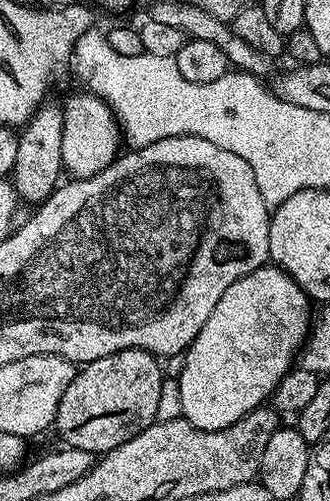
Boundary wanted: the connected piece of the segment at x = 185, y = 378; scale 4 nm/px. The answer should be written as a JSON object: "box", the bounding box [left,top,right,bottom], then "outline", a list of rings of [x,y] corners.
{"box":[177,266,313,430],"outline":[[[264,266],[233,282],[229,290],[221,294],[221,302],[213,306],[213,314],[205,318],[205,326],[201,326],[197,338],[193,338],[182,357],[183,369],[177,374],[182,419],[201,430],[221,430],[260,407],[274,392],[277,382],[291,371],[306,344],[313,327],[311,307],[307,293],[282,268]]]}

